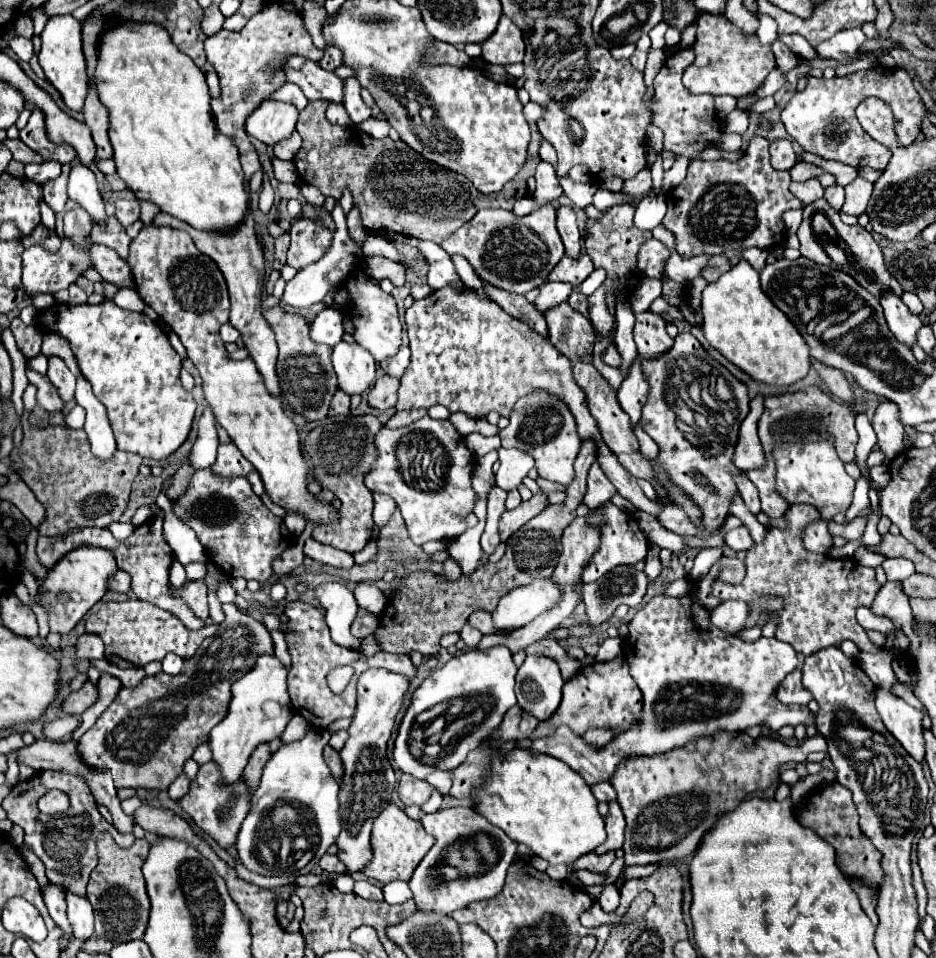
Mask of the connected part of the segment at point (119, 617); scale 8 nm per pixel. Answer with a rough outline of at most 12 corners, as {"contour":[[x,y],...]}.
{"contour":[[141,599],[109,601],[85,631],[119,669],[191,659],[217,625],[187,629]]}

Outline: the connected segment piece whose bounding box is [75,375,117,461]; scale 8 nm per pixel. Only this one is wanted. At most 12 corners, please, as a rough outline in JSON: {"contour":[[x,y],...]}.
{"contour":[[77,377],[77,405],[91,453],[109,461],[117,451],[105,405]]}

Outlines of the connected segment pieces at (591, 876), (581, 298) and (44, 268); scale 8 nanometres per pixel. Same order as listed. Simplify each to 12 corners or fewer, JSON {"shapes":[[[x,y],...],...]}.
{"shapes":[[[577,871],[583,885],[601,885],[607,879],[603,873]],[[573,287],[569,305],[581,315],[589,317],[589,301],[581,289]],[[89,247],[23,253],[25,295],[67,289],[89,269]]]}

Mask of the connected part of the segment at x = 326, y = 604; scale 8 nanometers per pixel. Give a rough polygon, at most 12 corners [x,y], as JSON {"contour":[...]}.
{"contour":[[341,583],[313,589],[337,645],[357,650],[349,633],[357,601]]}

